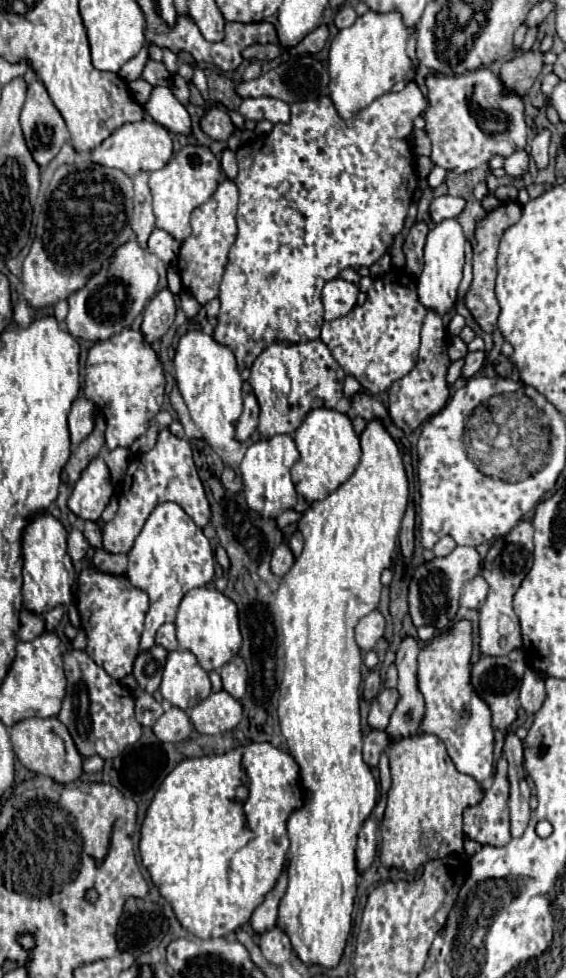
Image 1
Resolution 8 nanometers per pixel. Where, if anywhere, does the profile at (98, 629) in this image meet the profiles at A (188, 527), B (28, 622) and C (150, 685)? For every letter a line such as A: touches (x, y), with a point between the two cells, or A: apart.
A: touches (146, 611)
B: apart
C: touches (134, 661)

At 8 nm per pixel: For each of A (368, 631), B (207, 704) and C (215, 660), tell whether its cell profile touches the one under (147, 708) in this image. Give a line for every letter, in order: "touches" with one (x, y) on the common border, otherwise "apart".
A: apart
B: apart
C: apart

